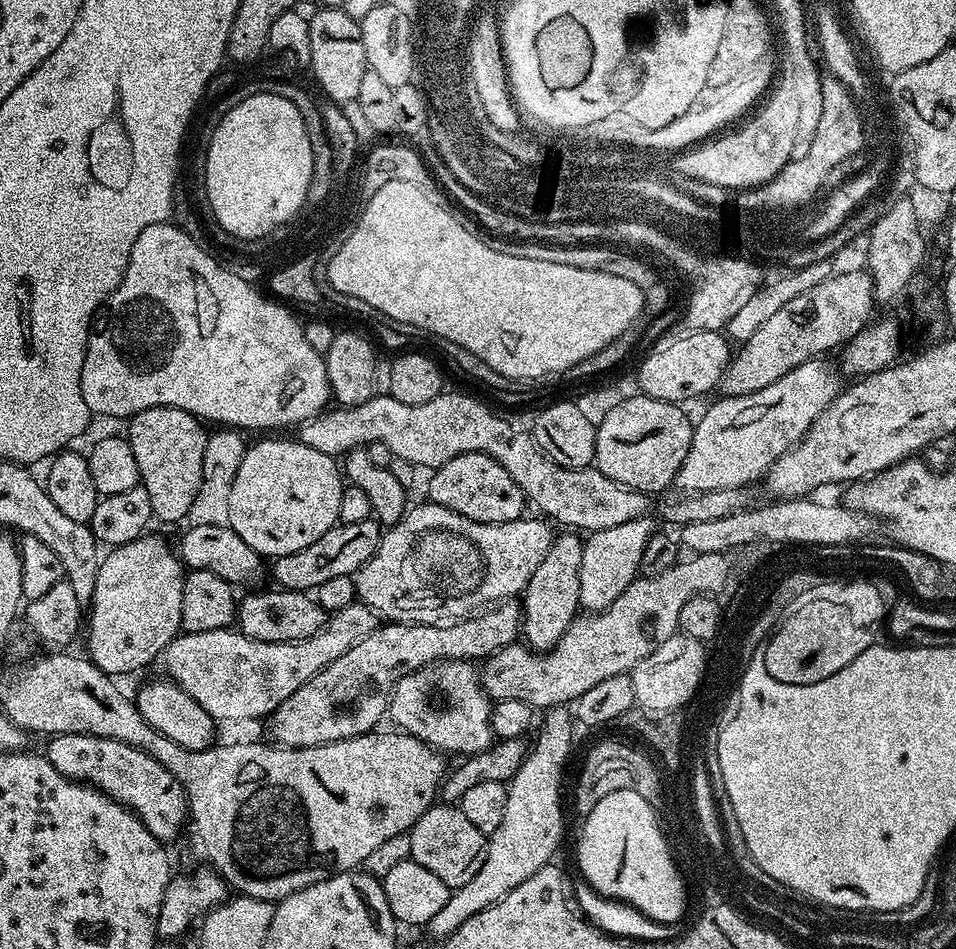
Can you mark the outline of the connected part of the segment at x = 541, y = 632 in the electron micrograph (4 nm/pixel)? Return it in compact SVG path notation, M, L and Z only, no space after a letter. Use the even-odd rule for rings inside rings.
M564 530L564 532L553 539L550 550L546 550L546 558L542 558L542 562L538 562L538 570L534 570L534 574L530 578L530 582L524 588L522 593L522 636L526 641L527 647L533 650L550 650L558 642L558 638L562 638L562 634L570 626L570 622L575 620L578 615L578 609L580 608L580 591L578 590L578 574L582 570L582 550L584 549L584 540L581 539L575 531Z

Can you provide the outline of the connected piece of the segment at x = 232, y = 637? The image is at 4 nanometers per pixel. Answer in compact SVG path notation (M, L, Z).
M357 602L331 613L328 623L322 626L322 630L318 630L318 634L305 640L297 640L295 644L267 644L261 640L252 640L243 632L233 630L231 627L205 632L184 632L175 636L160 651L158 668L164 671L161 673L170 678L173 684L186 690L186 694L190 694L190 698L194 698L194 702L198 702L198 706L202 706L202 710L206 710L206 714L210 714L213 720L223 722L223 720L262 719L263 721L271 717L272 711L282 706L282 702L286 702L286 698L290 698L294 690L306 686L306 682L310 682L314 674L326 670L326 666L342 658L346 650L358 646L358 642L364 641L365 638L370 638L376 627L378 627L378 613L370 606Z

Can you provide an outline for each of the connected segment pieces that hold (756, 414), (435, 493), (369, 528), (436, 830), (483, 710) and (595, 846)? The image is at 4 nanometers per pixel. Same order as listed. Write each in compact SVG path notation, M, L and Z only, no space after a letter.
M823 359L807 360L802 366L790 370L778 382L770 382L770 386L762 386L754 394L745 396L724 396L717 404L712 404L695 421L692 430L690 450L686 454L686 462L678 470L674 481L675 487L680 490L695 490L709 492L723 488L742 488L752 486L756 479L763 477L768 467L782 454L786 454L810 430L810 426L822 413L832 405L833 398L841 391L842 383L832 373Z
M477 452L458 454L458 458L450 458L450 462L435 469L429 478L426 495L431 503L454 510L474 522L501 524L525 515L526 497L518 482L514 482L494 458Z
M375 519L366 522L337 523L336 527L326 530L318 542L298 550L294 554L275 557L271 561L272 576L281 589L290 592L308 592L322 586L330 578L352 576L373 556L380 545L382 528Z
M437 802L426 810L414 822L414 826L408 832L410 838L410 850L412 859L418 862L418 866L426 866L430 874L438 874L442 882L446 882L449 890L455 890L466 886L474 874L486 862L486 850L488 849L488 836L478 826L470 823L470 818L462 814L459 806Z
M441 660L418 671L403 676L393 688L392 696L388 701L387 715L397 729L408 733L409 736L426 742L430 747L441 754L461 752L461 757L473 756L475 752L485 752L494 743L492 732L493 701L480 681L479 669L466 660Z
M618 790L614 794L606 794L606 798L602 798L596 803L594 810L590 810L590 814L583 817L582 823L584 823L584 829L580 832L580 845L574 850L574 860L584 860L584 869L579 873L581 877L592 876L592 884L596 884L596 888L604 888L604 892L612 892L612 896L624 896L624 900L632 900L632 904L640 904L644 912L652 912L652 916L660 916L660 920L672 920L672 916L677 916L681 921L685 919L684 903L688 900L687 894L684 893L686 881L681 875L672 849L662 834L655 810L646 802L646 798L642 798L642 794L634 794L634 790Z

